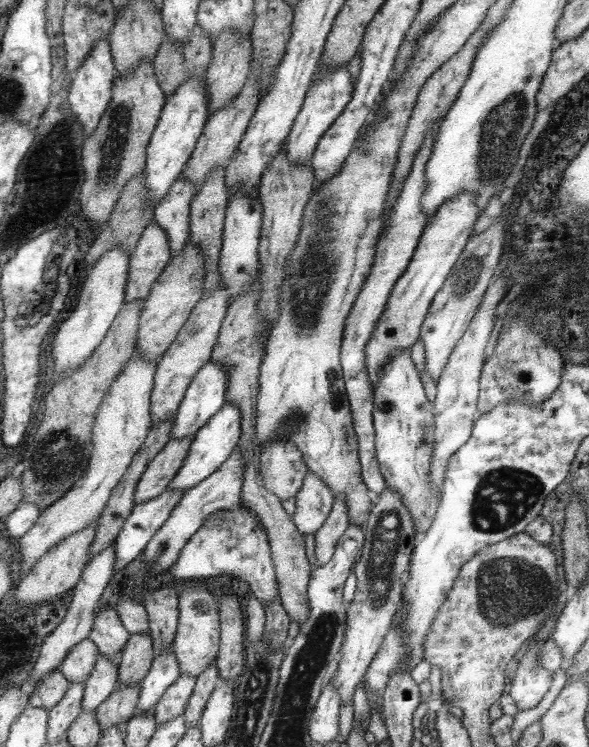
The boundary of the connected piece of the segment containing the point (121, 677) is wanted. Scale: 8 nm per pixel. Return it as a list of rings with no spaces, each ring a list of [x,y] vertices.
[[[149,633],[130,637],[131,639],[120,652],[121,659],[117,664],[118,683],[121,684],[139,683],[147,675],[155,659],[152,636]]]

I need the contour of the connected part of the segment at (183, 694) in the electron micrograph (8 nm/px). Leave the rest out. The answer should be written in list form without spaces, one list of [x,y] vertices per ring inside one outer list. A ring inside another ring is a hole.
[[[182,674],[177,681],[170,685],[164,696],[159,698],[155,706],[157,724],[174,720],[177,716],[184,714],[190,695],[195,685],[193,676]]]

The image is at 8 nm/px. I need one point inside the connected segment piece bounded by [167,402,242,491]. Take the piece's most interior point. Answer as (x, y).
(212, 445)

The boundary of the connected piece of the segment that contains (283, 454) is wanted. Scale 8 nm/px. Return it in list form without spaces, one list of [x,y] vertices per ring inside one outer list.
[[[266,441],[259,456],[261,476],[269,492],[284,502],[301,491],[309,465],[293,442]]]

